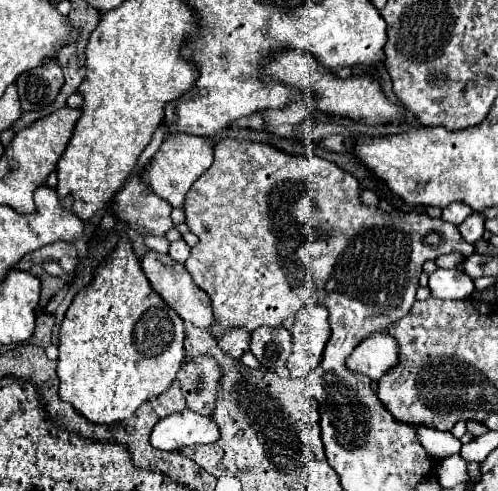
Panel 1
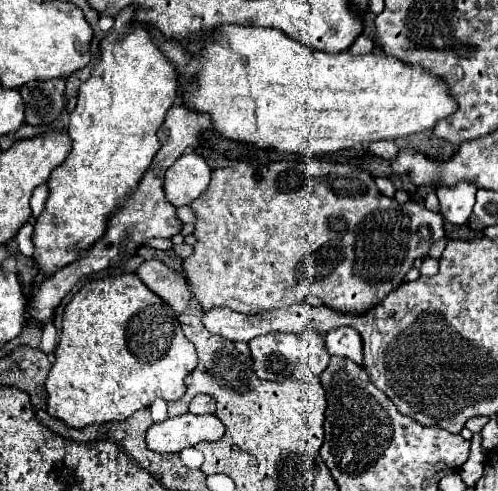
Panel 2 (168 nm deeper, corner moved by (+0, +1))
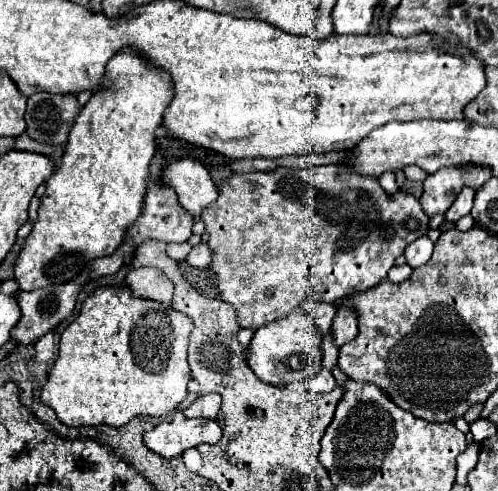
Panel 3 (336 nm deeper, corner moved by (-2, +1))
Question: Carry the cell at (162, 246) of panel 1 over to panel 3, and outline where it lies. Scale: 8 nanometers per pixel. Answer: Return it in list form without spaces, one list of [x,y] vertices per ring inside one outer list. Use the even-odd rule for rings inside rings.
[[[170,242],[170,244],[168,244],[168,248],[166,248],[166,254],[168,254],[172,260],[182,262],[182,260],[186,260],[186,256],[188,256],[190,248],[192,248],[192,246],[190,246],[188,242],[178,242],[178,244]]]

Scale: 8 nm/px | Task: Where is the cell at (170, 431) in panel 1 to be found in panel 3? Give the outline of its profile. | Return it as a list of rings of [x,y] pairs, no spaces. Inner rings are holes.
[[[182,418],[178,422],[162,422],[144,434],[144,444],[162,458],[180,456],[188,448],[202,442],[216,444],[222,438],[222,428],[216,420]]]

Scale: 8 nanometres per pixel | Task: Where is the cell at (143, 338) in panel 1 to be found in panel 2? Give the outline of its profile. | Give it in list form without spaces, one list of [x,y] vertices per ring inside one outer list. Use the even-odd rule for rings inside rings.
[[[132,272],[88,282],[70,300],[64,310],[62,336],[54,356],[56,360],[46,378],[48,412],[74,428],[126,420],[136,410],[150,406],[156,398],[182,398],[186,392],[184,378],[196,368],[198,360],[194,346],[178,324],[178,314]]]

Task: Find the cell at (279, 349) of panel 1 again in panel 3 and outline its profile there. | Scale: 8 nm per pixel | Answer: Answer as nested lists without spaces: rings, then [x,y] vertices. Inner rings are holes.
[[[296,310],[254,332],[248,348],[248,366],[262,382],[272,386],[286,386],[296,380],[310,380],[322,368],[322,356],[322,334],[314,316],[306,310]]]

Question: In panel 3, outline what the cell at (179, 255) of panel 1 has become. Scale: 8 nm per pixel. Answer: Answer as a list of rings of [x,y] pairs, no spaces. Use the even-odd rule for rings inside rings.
[[[198,244],[190,250],[186,262],[196,268],[208,268],[212,264],[212,250],[208,248],[208,244]]]

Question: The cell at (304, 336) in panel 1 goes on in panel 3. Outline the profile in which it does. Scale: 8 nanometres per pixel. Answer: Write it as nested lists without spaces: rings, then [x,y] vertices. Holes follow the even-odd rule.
[[[320,370],[314,378],[310,378],[310,380],[306,382],[306,388],[308,388],[308,392],[318,392],[318,394],[332,392],[332,390],[336,388],[336,380],[334,380],[332,372]]]

